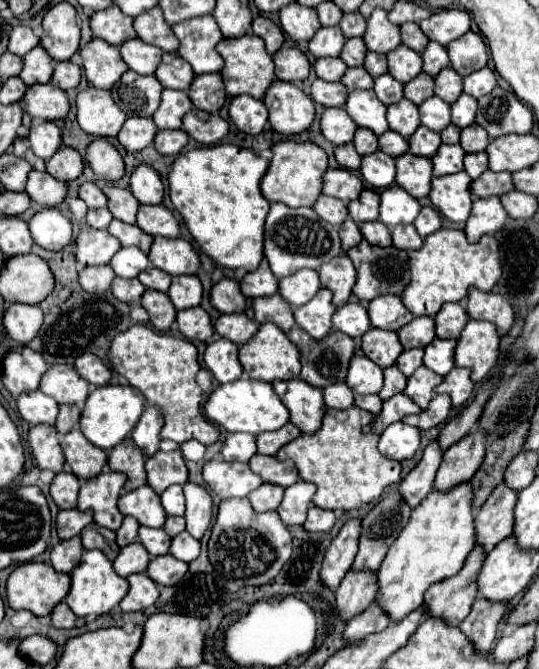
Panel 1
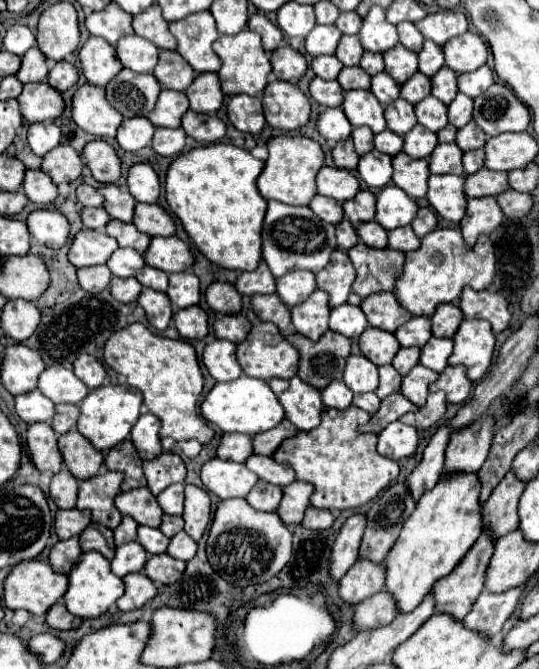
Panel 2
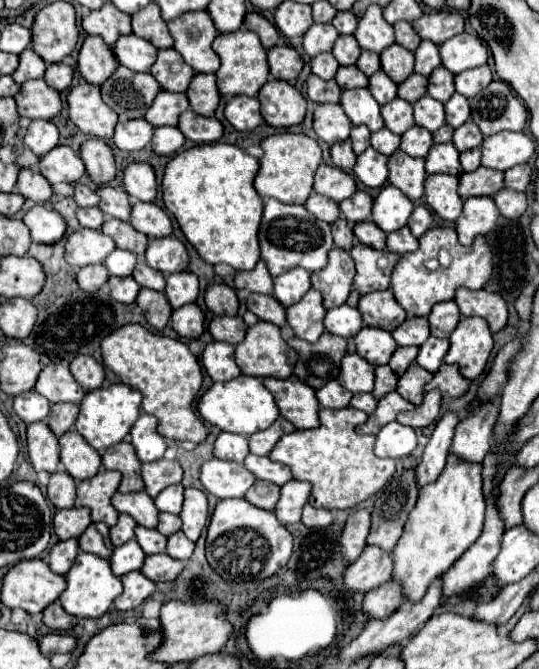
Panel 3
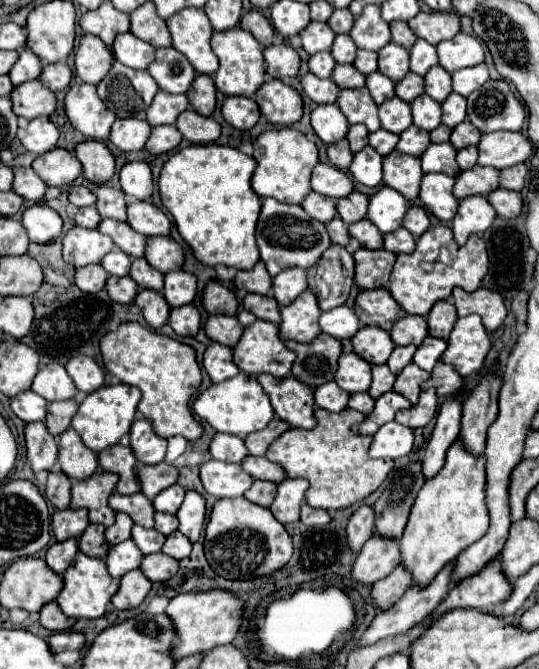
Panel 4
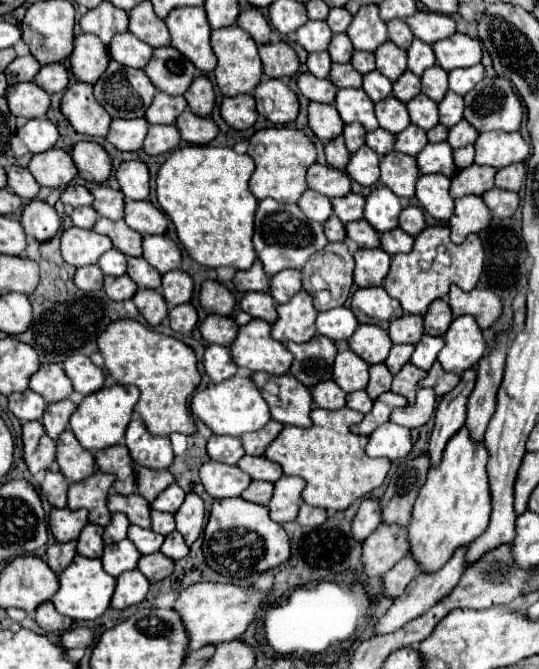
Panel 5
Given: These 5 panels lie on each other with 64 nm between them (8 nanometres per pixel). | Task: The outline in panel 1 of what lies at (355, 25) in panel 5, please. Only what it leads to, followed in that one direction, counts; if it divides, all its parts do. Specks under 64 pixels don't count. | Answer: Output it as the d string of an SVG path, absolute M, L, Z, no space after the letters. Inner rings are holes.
M376 8L372 12L372 16L368 18L368 26L366 26L362 40L366 42L368 50L378 52L378 54L386 54L400 44L400 30L396 24L392 24L388 20L386 10Z

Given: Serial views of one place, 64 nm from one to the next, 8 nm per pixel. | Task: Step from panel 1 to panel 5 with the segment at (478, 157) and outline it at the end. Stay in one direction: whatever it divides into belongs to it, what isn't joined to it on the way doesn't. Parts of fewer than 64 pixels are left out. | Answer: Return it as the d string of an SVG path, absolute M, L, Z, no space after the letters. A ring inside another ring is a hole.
M462 146L462 148L456 148L454 150L454 162L456 162L456 168L462 170L466 166L470 166L474 162L474 146Z

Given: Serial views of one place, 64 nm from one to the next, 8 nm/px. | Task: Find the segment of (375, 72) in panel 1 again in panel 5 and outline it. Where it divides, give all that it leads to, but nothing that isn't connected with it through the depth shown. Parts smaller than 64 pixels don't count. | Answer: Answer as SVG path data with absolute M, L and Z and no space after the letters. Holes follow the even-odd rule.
M356 50L356 52L352 54L350 64L352 64L360 74L372 72L372 70L376 68L376 64L374 64L374 54L372 54L372 52L360 52L360 50Z

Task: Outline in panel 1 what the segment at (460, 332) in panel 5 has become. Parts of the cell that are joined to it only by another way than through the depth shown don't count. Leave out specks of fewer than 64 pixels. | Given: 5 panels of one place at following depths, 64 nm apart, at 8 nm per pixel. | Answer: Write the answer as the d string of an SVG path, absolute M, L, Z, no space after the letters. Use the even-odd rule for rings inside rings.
M468 320L458 338L454 362L456 366L472 368L472 382L482 382L496 366L500 354L498 344L500 336L496 334L496 326L484 320Z

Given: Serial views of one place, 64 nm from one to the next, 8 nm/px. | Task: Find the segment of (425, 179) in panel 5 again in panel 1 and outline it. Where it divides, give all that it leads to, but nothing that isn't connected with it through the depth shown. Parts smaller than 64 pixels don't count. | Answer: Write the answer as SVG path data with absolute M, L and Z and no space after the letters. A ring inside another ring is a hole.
M466 172L434 178L430 190L432 206L452 222L466 222L472 208L470 182L472 178Z

